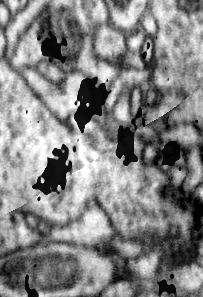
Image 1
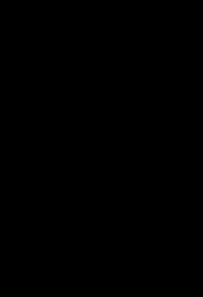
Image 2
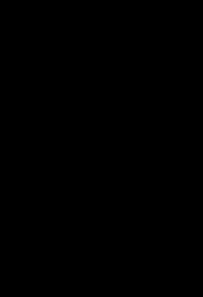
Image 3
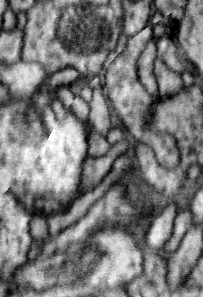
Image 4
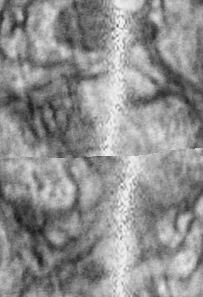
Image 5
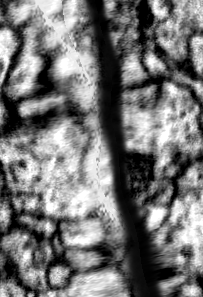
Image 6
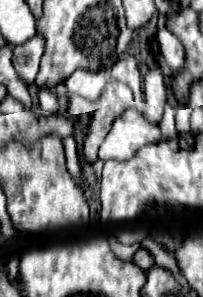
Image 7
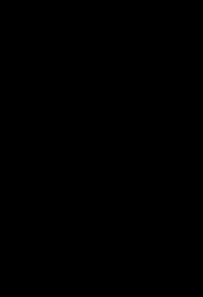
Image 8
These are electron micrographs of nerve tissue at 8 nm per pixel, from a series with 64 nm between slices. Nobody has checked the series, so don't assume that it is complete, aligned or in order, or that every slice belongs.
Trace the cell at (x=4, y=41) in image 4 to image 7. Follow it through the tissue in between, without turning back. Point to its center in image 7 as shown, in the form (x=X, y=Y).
(x=27, y=58)

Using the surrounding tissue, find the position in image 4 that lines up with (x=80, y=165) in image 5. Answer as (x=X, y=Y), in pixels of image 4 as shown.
(x=80, y=148)

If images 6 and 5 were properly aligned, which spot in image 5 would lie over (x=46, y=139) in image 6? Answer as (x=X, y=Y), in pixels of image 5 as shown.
(x=5, y=133)

